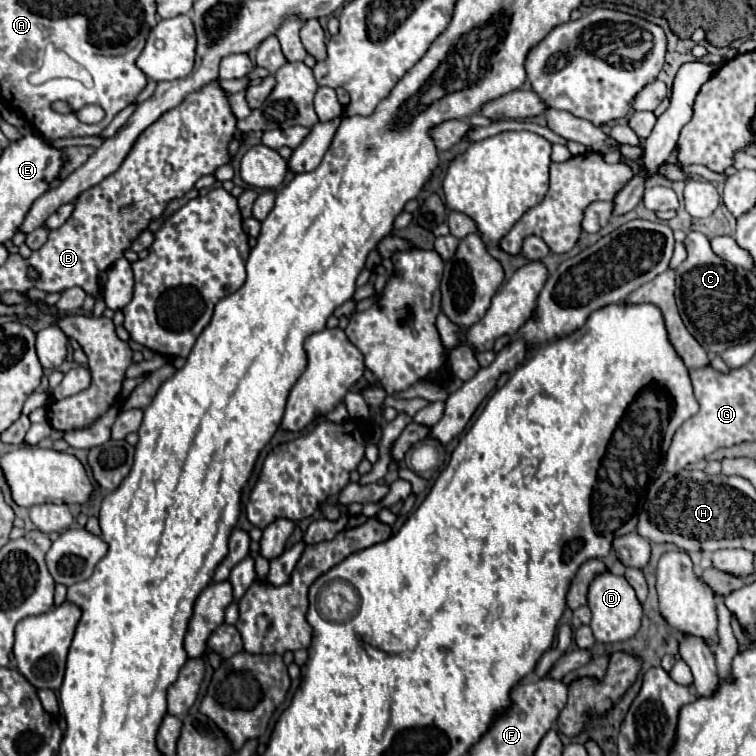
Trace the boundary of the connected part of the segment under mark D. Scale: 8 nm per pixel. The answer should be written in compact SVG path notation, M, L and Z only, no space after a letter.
M602 573L598 575L588 591L588 607L592 611L592 621L590 629L594 633L594 639L598 643L616 643L616 641L628 641L632 639L638 629L640 629L640 619L642 619L642 605L634 593L634 589L628 585L624 577L612 575L612 573Z

